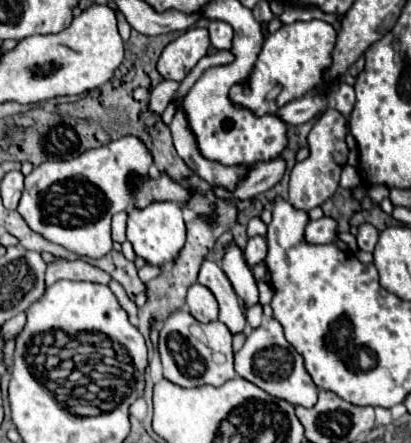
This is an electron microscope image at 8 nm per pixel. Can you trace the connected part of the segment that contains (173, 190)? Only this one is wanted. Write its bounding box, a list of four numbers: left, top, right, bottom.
[135,174,189,208]

